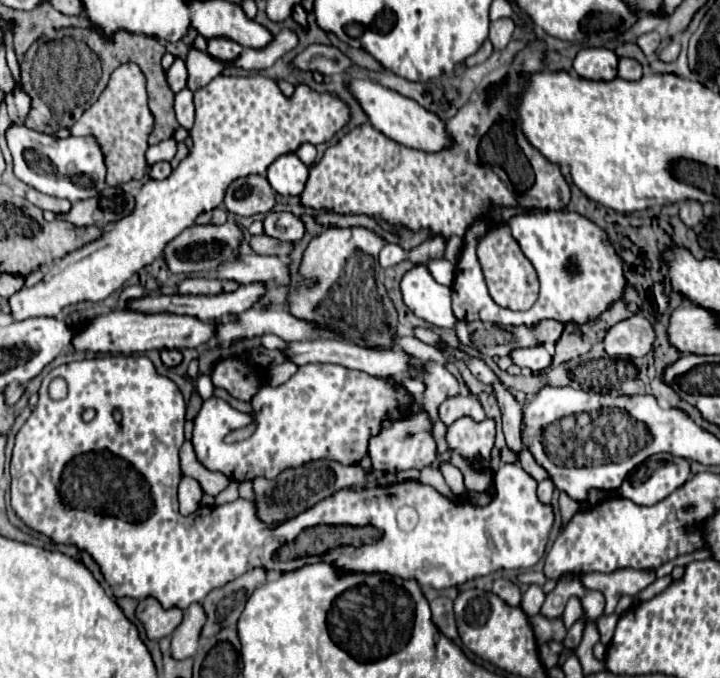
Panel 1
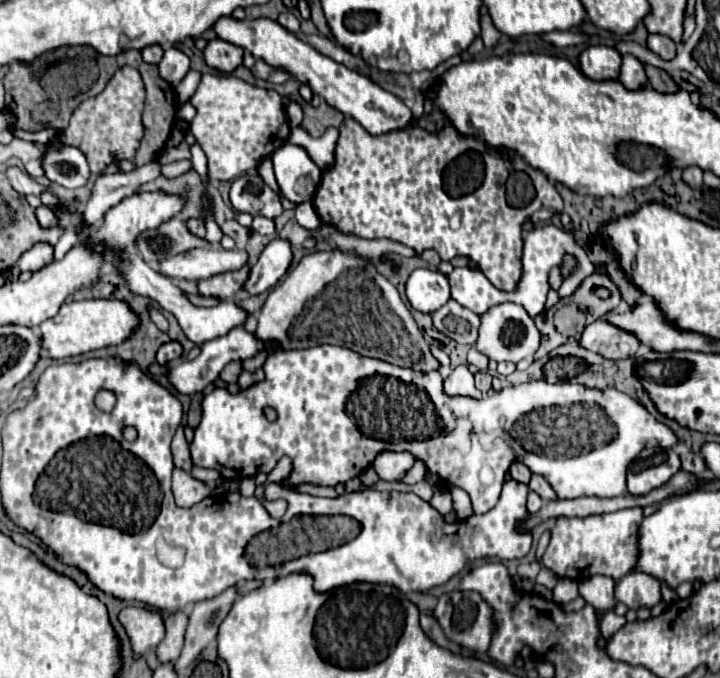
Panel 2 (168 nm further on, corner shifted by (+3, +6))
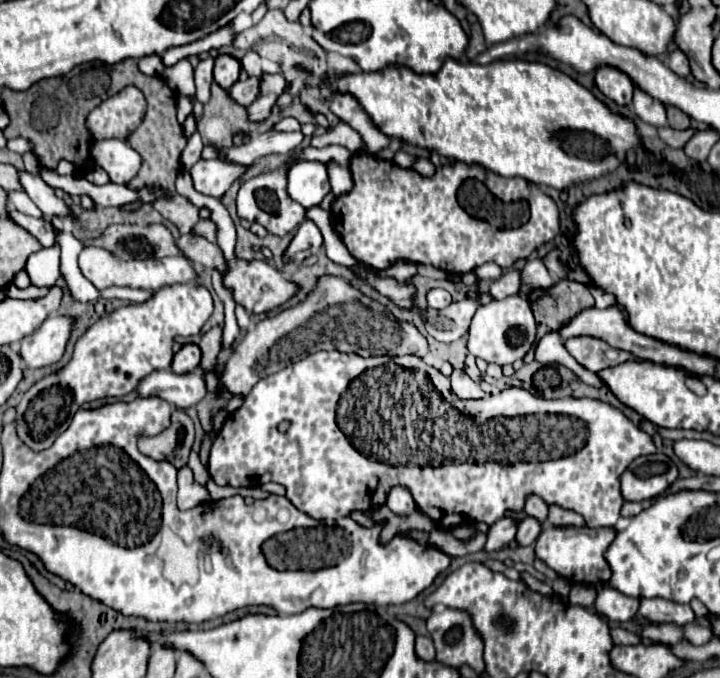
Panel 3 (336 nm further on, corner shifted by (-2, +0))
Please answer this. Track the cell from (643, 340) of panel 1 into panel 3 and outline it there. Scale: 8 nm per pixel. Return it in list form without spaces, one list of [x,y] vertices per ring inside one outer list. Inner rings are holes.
[[[575,337],[567,341],[567,351],[581,363],[585,369],[599,373],[607,367],[615,367],[619,363],[625,363],[631,359],[631,353],[619,351],[615,347],[607,347],[603,339],[591,339],[591,337]]]

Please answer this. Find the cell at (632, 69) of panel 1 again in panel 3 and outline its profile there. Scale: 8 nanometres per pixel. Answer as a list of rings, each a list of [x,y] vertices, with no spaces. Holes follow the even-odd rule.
[[[635,87],[633,93],[633,103],[631,103],[635,115],[651,125],[665,125],[665,107],[663,103],[659,103],[657,99],[651,99],[651,95],[643,95],[643,91],[639,91],[639,87]]]

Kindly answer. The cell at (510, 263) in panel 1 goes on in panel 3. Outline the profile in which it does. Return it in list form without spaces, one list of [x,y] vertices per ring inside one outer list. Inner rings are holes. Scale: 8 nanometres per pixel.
[[[361,151],[351,157],[349,167],[353,175],[353,189],[339,195],[335,199],[337,205],[333,201],[331,223],[353,257],[379,269],[391,265],[393,261],[425,263],[447,273],[461,275],[487,261],[497,263],[499,267],[511,267],[519,257],[527,257],[533,249],[551,241],[559,233],[559,207],[539,185],[519,177],[501,177],[475,163],[467,165],[463,161],[455,161],[451,165],[437,167],[435,175],[425,177],[415,169],[403,169],[393,161]],[[487,197],[495,197],[503,203],[487,203]],[[519,209],[523,211],[523,217],[517,217]]]

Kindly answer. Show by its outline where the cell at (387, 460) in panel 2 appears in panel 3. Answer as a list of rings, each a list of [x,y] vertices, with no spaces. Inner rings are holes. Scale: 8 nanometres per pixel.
[[[395,485],[391,491],[389,491],[389,497],[387,497],[387,505],[393,513],[397,515],[411,515],[415,511],[415,501],[411,499],[411,493],[407,491],[407,487],[399,487]]]

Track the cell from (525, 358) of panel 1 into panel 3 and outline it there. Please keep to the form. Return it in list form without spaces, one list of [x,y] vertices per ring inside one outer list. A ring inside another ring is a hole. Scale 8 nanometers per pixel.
[[[507,297],[503,301],[491,301],[481,305],[473,317],[469,329],[469,351],[487,361],[497,365],[515,363],[517,359],[525,359],[525,355],[533,349],[537,341],[537,323],[527,299],[521,297]]]

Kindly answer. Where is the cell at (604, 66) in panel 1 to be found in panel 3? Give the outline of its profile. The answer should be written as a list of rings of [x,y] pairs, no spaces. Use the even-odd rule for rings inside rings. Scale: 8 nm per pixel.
[[[599,67],[595,71],[595,85],[599,91],[613,99],[617,105],[629,105],[633,97],[633,83],[623,75],[623,71],[615,71],[615,67]]]

